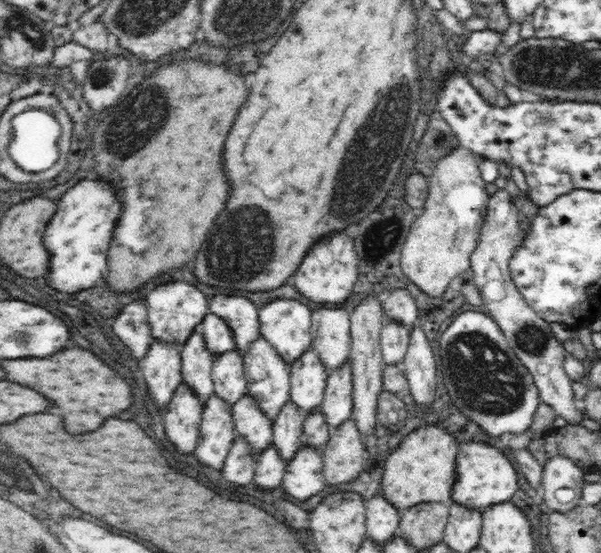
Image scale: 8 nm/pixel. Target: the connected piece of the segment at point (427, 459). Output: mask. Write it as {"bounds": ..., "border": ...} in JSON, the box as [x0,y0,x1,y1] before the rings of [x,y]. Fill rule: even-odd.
{"bounds":[379,424,458,511],"border":[[[438,424],[416,428],[406,434],[386,458],[379,492],[387,496],[388,501],[400,511],[424,501],[448,504],[451,501],[452,486],[456,482],[456,456],[458,442],[444,428]]]}

